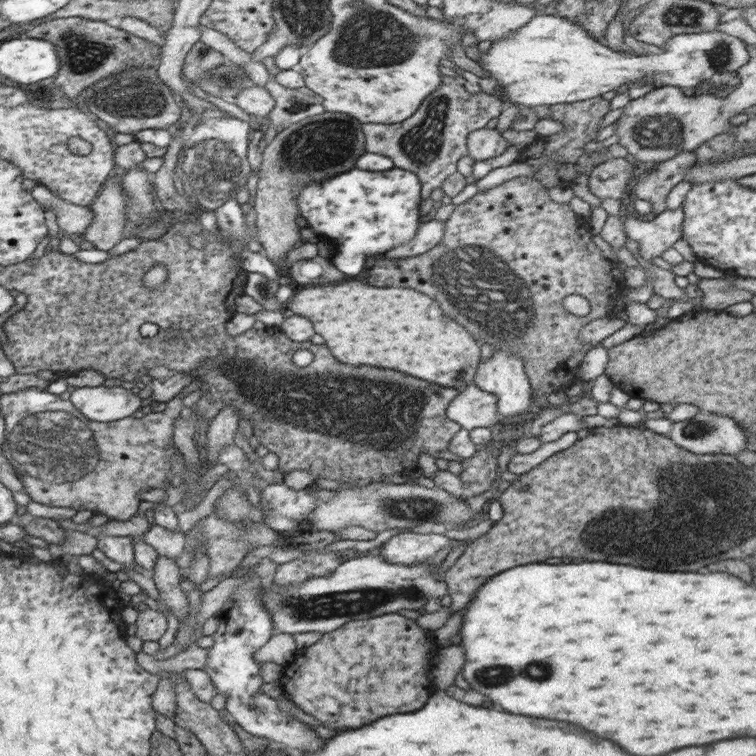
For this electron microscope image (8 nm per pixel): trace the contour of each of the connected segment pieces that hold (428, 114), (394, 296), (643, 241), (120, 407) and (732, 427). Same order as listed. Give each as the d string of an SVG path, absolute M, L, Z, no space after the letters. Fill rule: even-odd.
M442 76L442 84L438 86L439 88L430 94L418 110L405 121L396 124L361 124L362 132L366 134L366 152L387 156L391 158L394 166L416 174L422 184L420 187L422 199L430 197L432 190L442 188L444 180L457 171L458 160L468 155L468 135L484 128L492 118L498 117L503 109L504 104L493 95L485 94L483 91L476 95L469 94L464 88L466 83L467 81L462 76Z
M348 280L336 286L300 290L288 309L309 319L330 352L346 364L392 368L440 386L465 388L482 362L481 343L476 344L462 326L446 318L436 300L412 288L380 290Z
M683 206L676 210L664 210L653 220L643 221L623 210L625 232L639 244L639 254L651 263L653 258L661 256L682 238L682 222L684 222Z
M109 383L100 386L85 386L71 392L69 399L90 421L114 422L132 416L142 408L142 399L137 390L125 389Z
M700 411L696 416L683 422L672 423L667 418L651 419L645 421L644 427L651 432L672 439L674 444L697 455L720 453L737 456L746 450L747 437L734 418L727 415L718 415L707 411Z

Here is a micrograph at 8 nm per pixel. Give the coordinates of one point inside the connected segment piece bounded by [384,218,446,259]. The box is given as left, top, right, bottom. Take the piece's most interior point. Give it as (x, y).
(429, 234)

